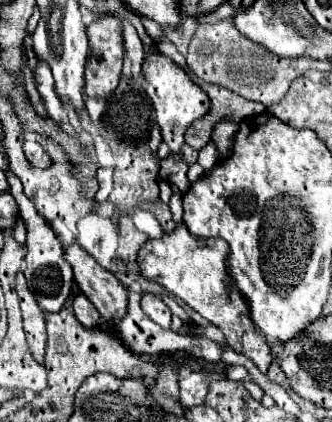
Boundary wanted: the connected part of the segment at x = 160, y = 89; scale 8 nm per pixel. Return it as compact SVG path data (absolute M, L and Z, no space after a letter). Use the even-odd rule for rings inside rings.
M148 51L142 65L142 75L146 79L146 95L152 103L156 123L162 133L162 141L170 147L170 151L180 151L184 131L190 127L192 121L202 117L208 111L208 97L200 87L194 87L190 77L166 55L160 51Z

